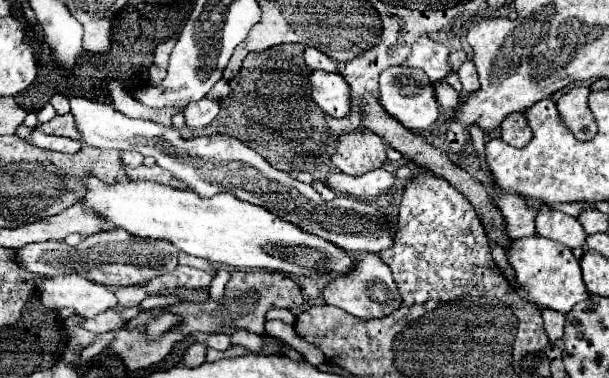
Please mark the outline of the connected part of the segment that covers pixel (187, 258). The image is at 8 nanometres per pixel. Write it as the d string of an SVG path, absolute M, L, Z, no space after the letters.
M179 253L179 263L181 263L181 265L193 265L193 267L205 269L205 271L209 271L209 273L215 273L215 269L213 269L207 261L197 259L197 257L191 257L191 255L185 255L185 253Z

